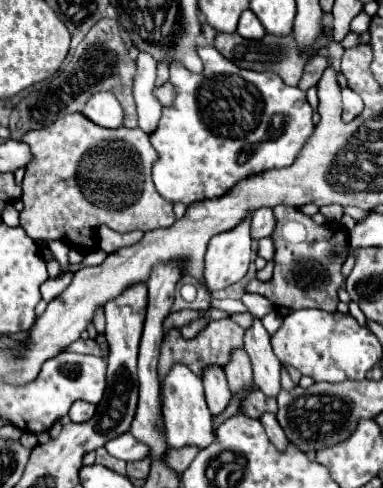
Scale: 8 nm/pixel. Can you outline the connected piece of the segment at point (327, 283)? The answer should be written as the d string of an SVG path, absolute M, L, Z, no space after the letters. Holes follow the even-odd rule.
M278 205L272 211L276 217L276 229L270 235L274 241L274 277L272 277L272 281L262 283L262 285L248 285L246 293L258 293L258 295L268 297L282 317L286 317L288 313L294 313L296 309L308 309L308 307L336 313L336 305L340 301L338 289L344 285L342 265L348 257L348 231L340 223L316 225L312 221L312 217L300 213L294 207ZM290 219L304 223L304 227L308 231L304 243L284 241L280 229Z

